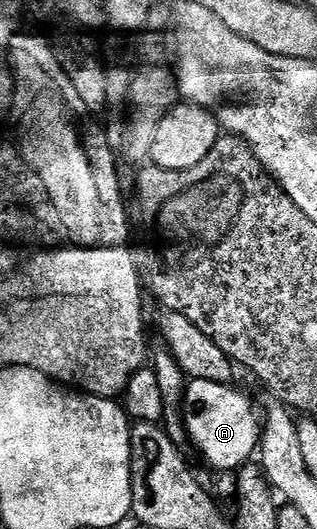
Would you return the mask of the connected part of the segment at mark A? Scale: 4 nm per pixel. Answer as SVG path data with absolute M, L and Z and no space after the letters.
M207 380L188 383L183 399L185 433L188 441L205 457L209 466L217 470L240 471L258 453L262 435L262 419L259 410L245 394L240 394L229 384L215 384Z

